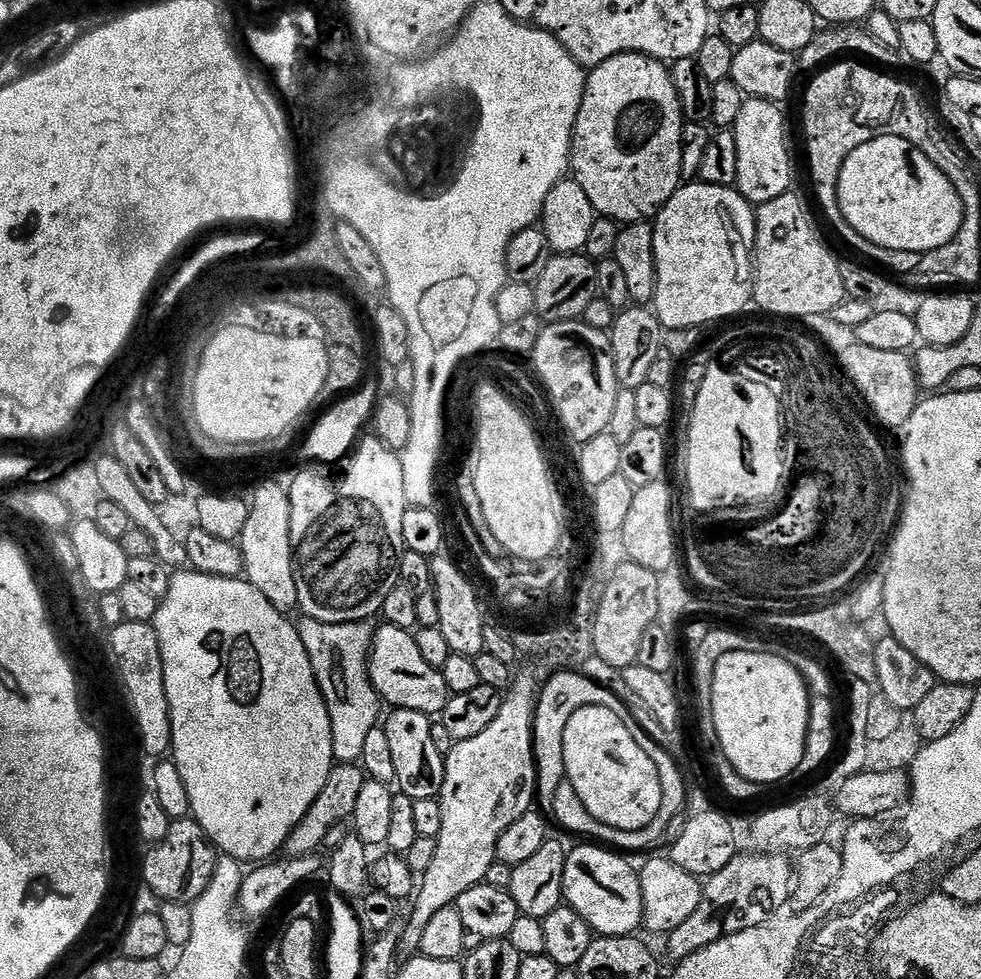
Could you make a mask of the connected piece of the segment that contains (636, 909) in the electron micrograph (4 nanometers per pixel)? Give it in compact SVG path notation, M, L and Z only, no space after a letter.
M584 842L581 848L572 848L566 862L566 878L564 879L564 904L574 909L592 927L596 936L631 936L641 931L644 923L644 898L640 885L639 871L631 868L619 851L597 846L592 842Z

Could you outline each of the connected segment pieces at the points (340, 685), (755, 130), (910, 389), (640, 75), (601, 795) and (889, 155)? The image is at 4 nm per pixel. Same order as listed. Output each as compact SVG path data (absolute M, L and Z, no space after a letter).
M304 616L299 621L302 646L310 658L318 686L330 714L332 755L341 764L355 764L362 758L362 749L370 730L382 720L382 701L368 673L368 656L372 652L374 628L367 620L331 624Z
M745 99L742 114L738 114L735 126L738 142L738 178L735 189L748 199L749 204L759 206L782 198L792 187L792 148L788 145L788 128L784 125L785 109L769 100Z
M849 342L840 352L840 364L842 372L844 367L843 375L860 391L860 397L867 404L869 413L881 425L884 423L888 428L903 429L922 399L913 357L906 352L874 350L870 346Z
M627 52L618 54L606 62L597 64L595 68L587 73L584 82L584 97L582 106L578 110L578 118L574 122L574 134L572 135L572 159L570 161L571 175L582 186L586 198L594 206L594 210L601 216L609 216L610 219L621 225L634 224L637 222L648 222L655 217L656 213L663 208L668 199L682 187L682 134L684 133L684 111L678 98L678 90L672 81L672 73L667 63L655 60L642 54Z
M586 706L578 710L566 725L566 780L578 790L578 798L582 806L586 806L589 816L598 818L606 826L614 826L618 830L642 830L658 814L662 806L662 782L658 782L658 770L654 762L650 762L650 754L642 744L634 742L634 734L630 734L628 725L614 714L607 706Z
M879 136L858 146L846 158L836 187L836 201L852 229L874 246L921 254L946 246L964 222L964 204L950 178L934 162L897 136Z

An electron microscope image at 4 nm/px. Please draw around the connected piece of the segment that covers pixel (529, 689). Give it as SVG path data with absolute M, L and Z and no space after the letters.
M519 676L511 681L502 702L502 710L498 710L498 718L494 718L494 722L490 722L490 726L486 726L482 734L455 741L453 749L444 757L444 781L438 797L442 806L442 834L438 834L436 839L438 851L434 854L434 862L419 881L420 893L416 896L412 917L404 932L399 933L401 957L411 958L420 952L423 935L438 910L453 907L458 897L470 890L470 886L478 886L487 881L490 866L497 861L498 838L502 838L505 830L518 822L522 814L533 811L537 795L536 759L532 753L532 715L536 713L538 684L528 676Z

